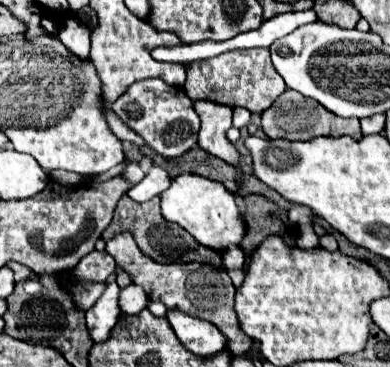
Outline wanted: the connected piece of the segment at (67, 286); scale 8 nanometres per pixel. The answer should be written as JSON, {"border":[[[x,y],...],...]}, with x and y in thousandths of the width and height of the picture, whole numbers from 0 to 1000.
{"border":[[[182,733],[172,738],[156,738],[151,749],[141,749],[151,760],[151,777],[182,804],[187,826],[192,826],[192,842],[203,847],[223,847],[233,842],[249,815],[259,809],[259,798],[269,793],[274,771],[244,771],[244,766],[208,766],[203,755],[192,755],[182,744]]]}

